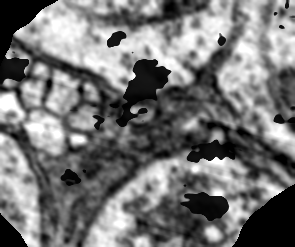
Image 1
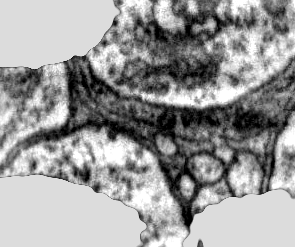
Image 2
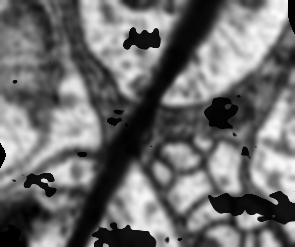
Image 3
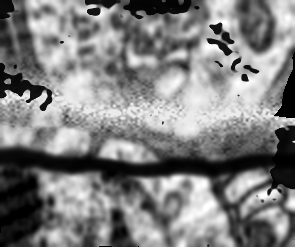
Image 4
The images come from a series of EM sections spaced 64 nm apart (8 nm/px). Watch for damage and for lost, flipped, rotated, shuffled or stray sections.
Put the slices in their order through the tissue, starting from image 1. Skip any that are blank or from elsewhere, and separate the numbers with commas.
1, 2, 3, 4

